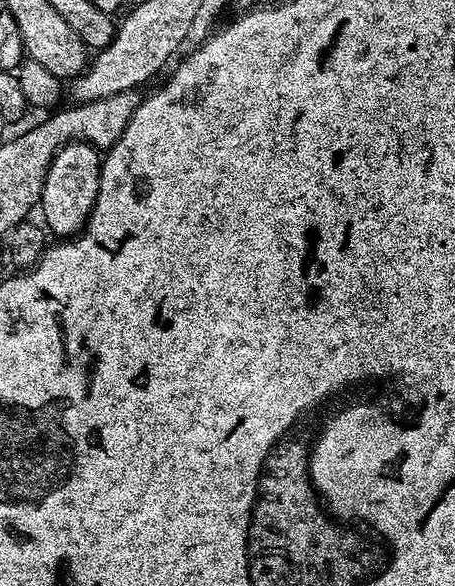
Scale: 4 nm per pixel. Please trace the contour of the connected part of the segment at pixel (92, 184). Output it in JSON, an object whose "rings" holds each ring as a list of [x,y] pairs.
{"rings":[[[75,140],[59,149],[47,168],[39,204],[45,214],[46,231],[55,238],[70,238],[82,233],[99,193],[101,152],[84,140]]]}

